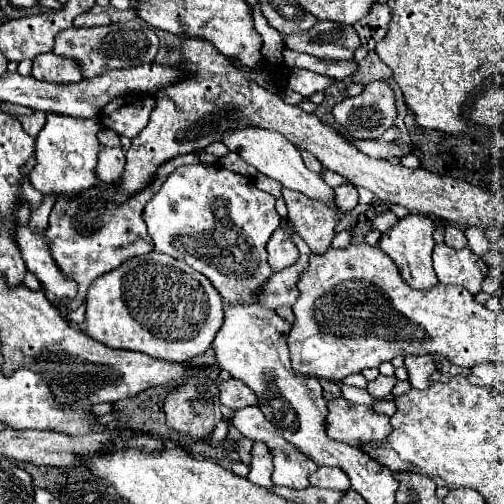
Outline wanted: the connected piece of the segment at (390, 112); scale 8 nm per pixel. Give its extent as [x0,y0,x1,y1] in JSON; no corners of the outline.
[332,80,398,138]

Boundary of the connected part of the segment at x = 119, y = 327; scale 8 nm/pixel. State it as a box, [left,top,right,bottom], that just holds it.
[86,252,222,362]

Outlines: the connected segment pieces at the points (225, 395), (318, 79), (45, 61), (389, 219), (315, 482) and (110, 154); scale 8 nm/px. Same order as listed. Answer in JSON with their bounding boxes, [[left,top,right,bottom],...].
[[218,378,258,410],[286,68,330,98],[32,52,82,84],[370,210,398,232],[310,466,350,492],[94,146,126,184]]

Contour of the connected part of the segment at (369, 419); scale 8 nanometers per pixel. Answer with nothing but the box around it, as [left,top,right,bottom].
[326,398,390,446]

